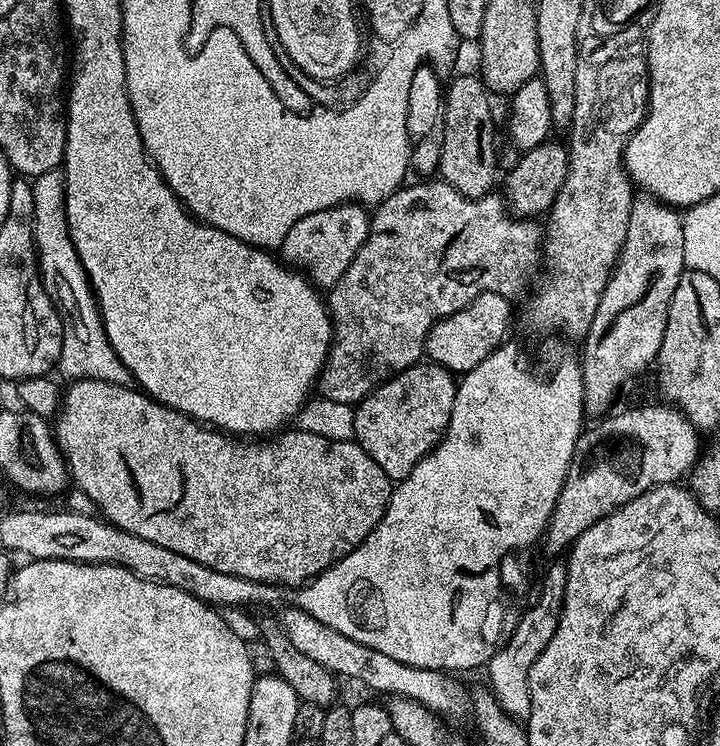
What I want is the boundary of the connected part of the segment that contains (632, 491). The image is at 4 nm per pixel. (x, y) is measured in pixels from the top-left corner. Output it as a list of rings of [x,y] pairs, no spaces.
[[[667,403],[628,408],[603,417],[592,429],[581,431],[572,461],[562,482],[562,494],[554,502],[554,514],[542,537],[548,558],[567,553],[572,544],[594,522],[609,516],[615,508],[663,484],[683,481],[700,459],[701,433],[679,408]]]

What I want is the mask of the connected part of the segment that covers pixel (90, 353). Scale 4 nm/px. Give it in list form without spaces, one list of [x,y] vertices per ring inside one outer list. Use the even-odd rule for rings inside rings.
[[[49,166],[46,174],[31,181],[34,194],[34,242],[36,258],[40,265],[40,277],[52,303],[56,305],[62,322],[62,350],[58,372],[73,380],[105,380],[115,384],[128,384],[130,377],[126,366],[110,346],[106,338],[104,323],[100,317],[100,308],[96,305],[96,295],[88,285],[88,276],[84,273],[78,250],[70,242],[68,223],[66,222],[66,186],[64,173],[59,167]]]

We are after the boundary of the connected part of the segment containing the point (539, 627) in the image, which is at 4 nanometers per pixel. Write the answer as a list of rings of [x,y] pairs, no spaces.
[[[552,562],[549,564],[552,565],[549,566],[548,573],[544,576],[544,585],[541,586],[536,601],[528,609],[526,607],[523,609],[519,622],[514,626],[514,634],[510,634],[510,638],[496,651],[494,658],[490,658],[486,665],[487,687],[502,706],[504,713],[521,722],[526,722],[530,718],[530,686],[528,685],[530,670],[534,662],[538,662],[538,654],[542,654],[542,650],[550,646],[550,638],[554,638],[558,630],[560,611],[566,594],[567,563]]]

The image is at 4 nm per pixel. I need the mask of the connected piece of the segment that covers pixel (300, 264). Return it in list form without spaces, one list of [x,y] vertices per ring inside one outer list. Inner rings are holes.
[[[355,202],[306,214],[306,218],[290,226],[290,234],[286,234],[286,238],[281,240],[279,259],[293,269],[303,272],[317,289],[330,290],[338,282],[338,278],[342,278],[342,274],[350,270],[354,254],[362,250],[362,242],[366,242],[369,219],[369,209]]]

